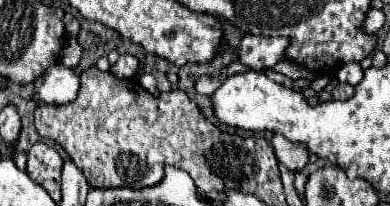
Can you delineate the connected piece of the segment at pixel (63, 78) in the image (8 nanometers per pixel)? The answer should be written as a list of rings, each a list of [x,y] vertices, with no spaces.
[[[56,63],[34,81],[34,105],[68,105],[78,95],[76,69],[66,69]]]

